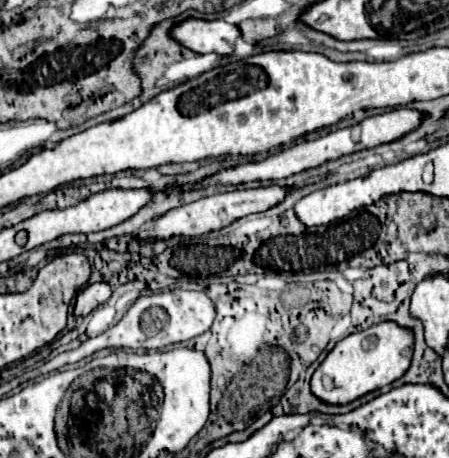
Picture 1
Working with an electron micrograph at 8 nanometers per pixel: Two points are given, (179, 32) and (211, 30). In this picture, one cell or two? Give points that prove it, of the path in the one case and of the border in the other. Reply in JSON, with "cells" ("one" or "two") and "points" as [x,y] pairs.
{"cells":"one","points":[[196,37]]}

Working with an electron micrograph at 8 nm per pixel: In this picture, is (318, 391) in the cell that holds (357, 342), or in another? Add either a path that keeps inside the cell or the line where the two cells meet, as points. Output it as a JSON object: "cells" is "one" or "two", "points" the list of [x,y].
{"cells":"one","points":[[343,392],[321,394]]}

